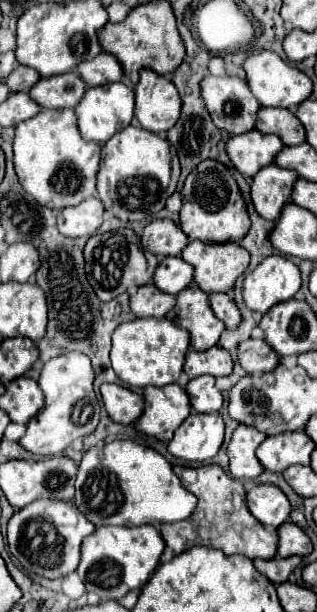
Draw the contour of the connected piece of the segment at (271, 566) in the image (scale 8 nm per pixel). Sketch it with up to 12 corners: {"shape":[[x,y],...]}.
{"shape":[[301,556],[255,558],[253,566],[273,584],[281,584],[301,564]]}

